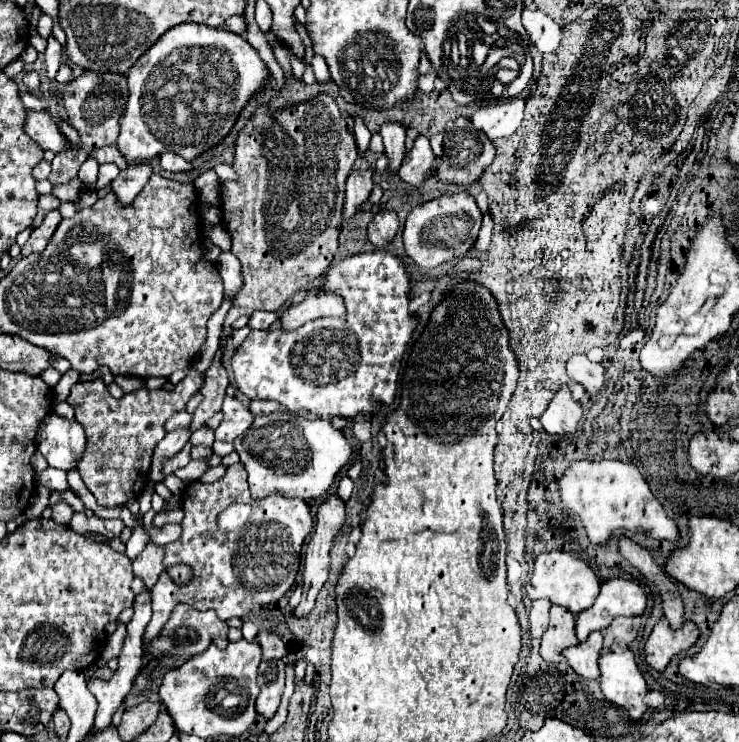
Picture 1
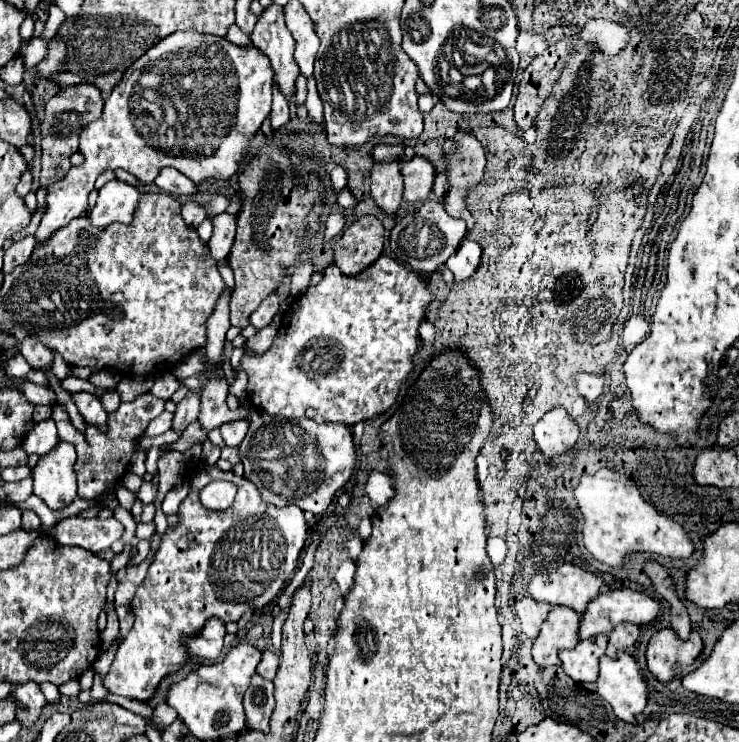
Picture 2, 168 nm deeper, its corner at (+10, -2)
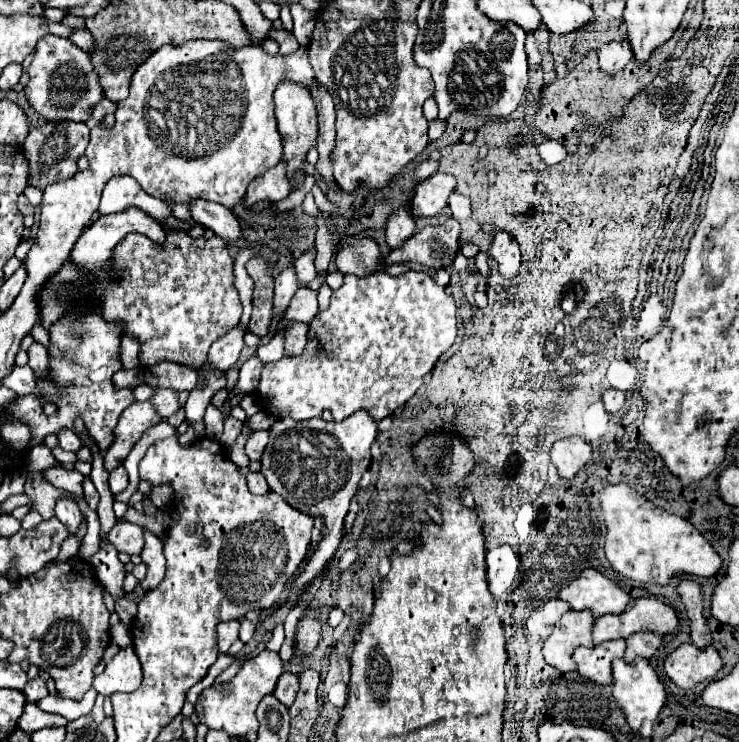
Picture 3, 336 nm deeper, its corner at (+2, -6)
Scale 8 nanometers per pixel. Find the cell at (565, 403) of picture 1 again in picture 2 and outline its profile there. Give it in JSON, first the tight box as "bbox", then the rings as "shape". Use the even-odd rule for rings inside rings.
{"bbox":[534,406,580,458],"shape":[[[554,406],[534,426],[536,446],[548,458],[570,450],[576,444],[578,434],[580,434],[580,428],[568,416],[564,406]]]}

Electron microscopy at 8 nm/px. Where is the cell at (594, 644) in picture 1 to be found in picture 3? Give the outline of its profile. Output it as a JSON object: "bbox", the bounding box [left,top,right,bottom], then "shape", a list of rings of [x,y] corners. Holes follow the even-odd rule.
{"bbox":[574,640,626,684],"shape":[[[612,640],[598,644],[594,648],[580,646],[574,652],[574,662],[578,664],[578,672],[586,678],[590,678],[596,684],[612,684],[612,670],[610,662],[614,658],[622,658],[626,650],[624,640]]]}

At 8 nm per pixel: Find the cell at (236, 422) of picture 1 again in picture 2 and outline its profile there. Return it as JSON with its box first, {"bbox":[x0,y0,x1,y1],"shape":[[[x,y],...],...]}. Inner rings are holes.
{"bbox":[220,420,248,446],"shape":[[[232,420],[232,422],[220,426],[220,434],[222,434],[226,446],[238,446],[242,442],[242,438],[246,436],[246,430],[248,430],[248,420]]]}

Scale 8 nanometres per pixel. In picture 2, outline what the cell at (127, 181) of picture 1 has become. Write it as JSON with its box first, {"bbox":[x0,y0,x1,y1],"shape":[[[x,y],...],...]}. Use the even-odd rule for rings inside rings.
{"bbox":[90,180,138,228],"shape":[[[110,180],[100,188],[98,192],[98,202],[92,208],[90,222],[96,224],[98,228],[104,228],[112,222],[132,222],[132,214],[138,204],[138,190],[132,184],[126,184],[122,180]]]}

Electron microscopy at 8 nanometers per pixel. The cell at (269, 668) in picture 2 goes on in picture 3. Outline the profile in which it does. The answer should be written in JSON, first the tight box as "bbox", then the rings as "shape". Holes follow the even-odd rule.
{"bbox":[274,672,298,708],"shape":[[[284,672],[276,684],[276,692],[274,696],[286,706],[290,708],[294,698],[296,698],[296,692],[298,692],[298,676],[296,674],[290,674],[290,672]]]}

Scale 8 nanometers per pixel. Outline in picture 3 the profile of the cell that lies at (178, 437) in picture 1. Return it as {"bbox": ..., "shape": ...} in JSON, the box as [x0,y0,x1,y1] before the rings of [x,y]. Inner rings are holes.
{"bbox":[208,326,246,370],"shape":[[[236,326],[236,328],[232,328],[232,332],[222,336],[220,340],[216,340],[216,344],[212,344],[212,348],[210,348],[208,362],[212,366],[216,366],[218,370],[232,368],[244,348],[244,334],[246,334],[244,328]]]}

